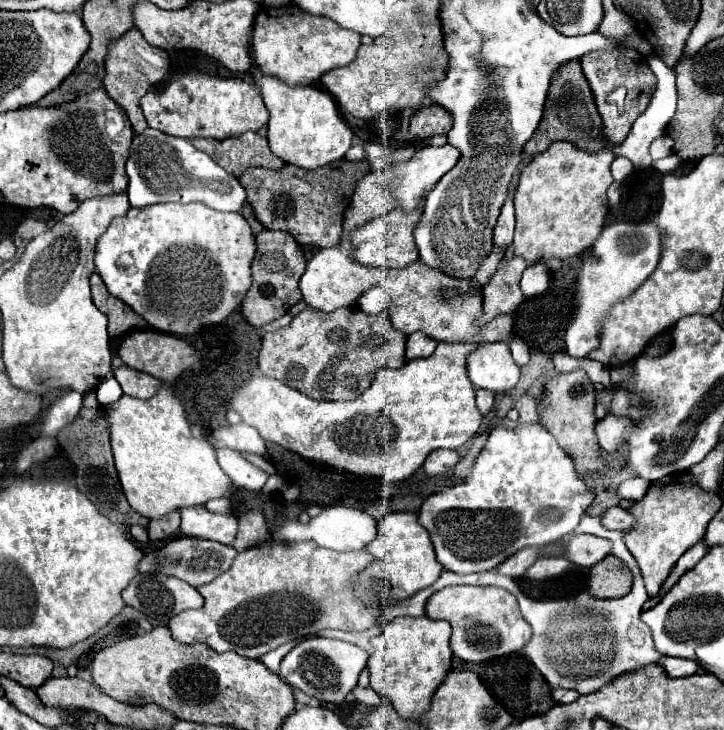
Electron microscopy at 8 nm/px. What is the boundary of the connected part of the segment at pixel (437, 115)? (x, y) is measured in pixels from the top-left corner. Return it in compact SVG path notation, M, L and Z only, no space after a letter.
M436 104L418 108L410 118L410 136L416 140L426 140L434 134L448 134L450 128L452 128L450 112Z

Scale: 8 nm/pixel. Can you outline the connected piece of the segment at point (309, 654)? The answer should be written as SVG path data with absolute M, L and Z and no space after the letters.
M306 638L286 656L286 660L282 660L280 676L288 686L318 698L320 702L342 704L346 696L356 688L358 676L366 668L366 662L368 654L350 642L332 638Z

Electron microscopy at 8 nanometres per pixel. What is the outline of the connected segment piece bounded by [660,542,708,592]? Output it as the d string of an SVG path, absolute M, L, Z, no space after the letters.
M698 542L698 544L692 546L688 552L684 552L684 554L680 556L680 560L676 562L676 566L670 570L670 576L668 576L668 580L662 584L660 592L668 592L668 590L682 578L684 572L688 572L690 568L696 566L696 562L698 562L706 552L708 552L708 548L706 548L704 542Z

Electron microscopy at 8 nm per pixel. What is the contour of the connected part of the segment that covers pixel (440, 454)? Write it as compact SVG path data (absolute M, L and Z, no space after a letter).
M434 450L424 460L424 472L428 476L438 476L450 472L460 462L460 454L456 450Z

